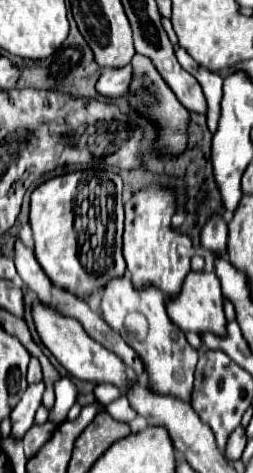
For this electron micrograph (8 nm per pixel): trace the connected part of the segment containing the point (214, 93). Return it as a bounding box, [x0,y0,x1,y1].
[177,53,223,131]

